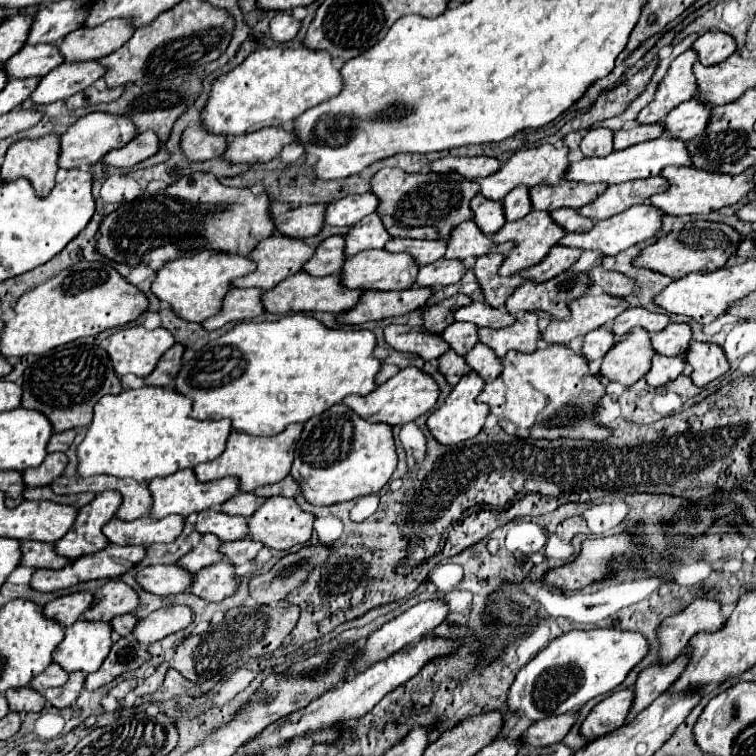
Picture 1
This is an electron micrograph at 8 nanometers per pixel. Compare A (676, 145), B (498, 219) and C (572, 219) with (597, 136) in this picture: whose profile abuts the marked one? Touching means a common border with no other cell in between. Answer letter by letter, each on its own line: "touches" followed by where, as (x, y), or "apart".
A: touches (599, 156)
B: apart
C: apart

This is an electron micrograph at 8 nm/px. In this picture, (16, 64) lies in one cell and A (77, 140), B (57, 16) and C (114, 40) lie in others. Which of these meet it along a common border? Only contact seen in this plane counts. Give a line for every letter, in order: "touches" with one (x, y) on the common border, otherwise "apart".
A: apart
B: touches (40, 43)
C: touches (60, 53)

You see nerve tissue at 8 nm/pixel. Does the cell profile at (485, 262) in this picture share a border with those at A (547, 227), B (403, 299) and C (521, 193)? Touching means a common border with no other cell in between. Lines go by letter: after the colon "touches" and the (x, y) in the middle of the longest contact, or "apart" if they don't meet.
A: touches (505, 275)
B: apart
C: apart

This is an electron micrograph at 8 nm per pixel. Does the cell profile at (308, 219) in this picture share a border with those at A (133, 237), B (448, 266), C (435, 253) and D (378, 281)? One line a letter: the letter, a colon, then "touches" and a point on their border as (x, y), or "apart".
A: touches (274, 224)
B: apart
C: apart
D: apart

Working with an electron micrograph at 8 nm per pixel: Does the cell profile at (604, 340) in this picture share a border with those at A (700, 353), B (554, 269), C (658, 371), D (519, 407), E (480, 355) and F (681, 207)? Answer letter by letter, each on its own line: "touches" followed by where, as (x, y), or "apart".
A: apart
B: apart
C: apart
D: touches (585, 357)
E: apart
F: apart

